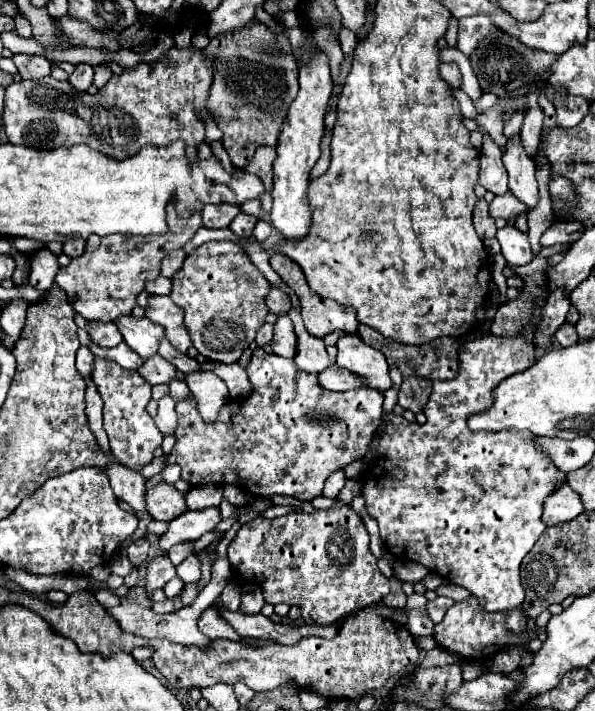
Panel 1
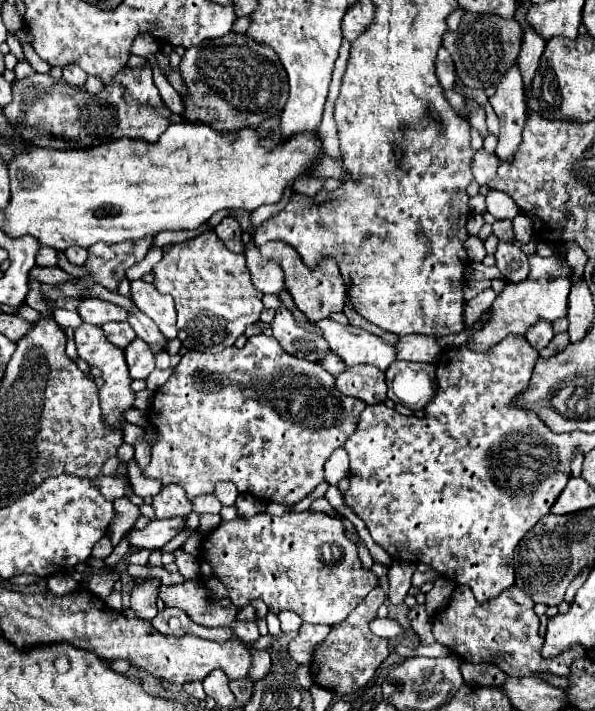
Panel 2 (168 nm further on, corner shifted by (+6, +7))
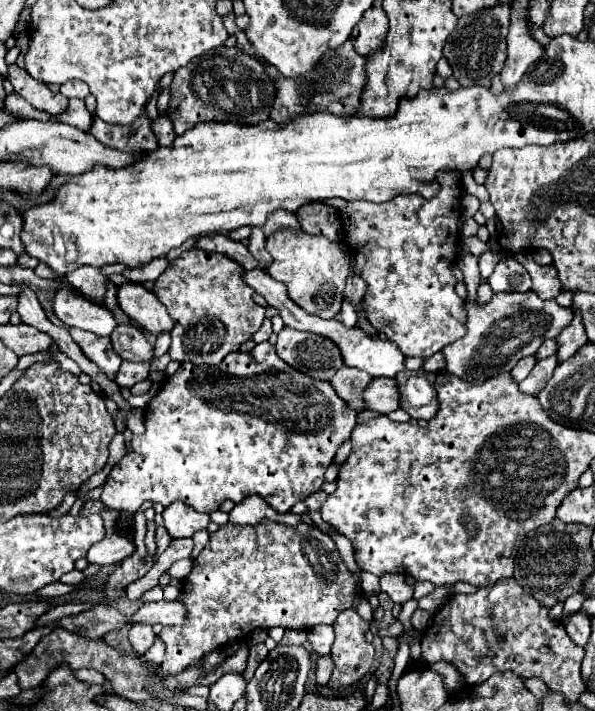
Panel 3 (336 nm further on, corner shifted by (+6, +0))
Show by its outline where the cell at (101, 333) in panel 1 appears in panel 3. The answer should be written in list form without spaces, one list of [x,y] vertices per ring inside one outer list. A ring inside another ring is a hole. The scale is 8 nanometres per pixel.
[[[117,326],[111,334],[111,342],[115,352],[123,360],[131,360],[131,362],[153,360],[153,346],[145,340],[143,330],[137,326]]]

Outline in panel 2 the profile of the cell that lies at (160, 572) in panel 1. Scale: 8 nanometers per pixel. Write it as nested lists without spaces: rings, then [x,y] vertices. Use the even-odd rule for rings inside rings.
[[[149,577],[143,583],[137,583],[131,593],[131,609],[137,613],[139,619],[151,621],[157,615],[157,593],[161,587],[159,577]]]

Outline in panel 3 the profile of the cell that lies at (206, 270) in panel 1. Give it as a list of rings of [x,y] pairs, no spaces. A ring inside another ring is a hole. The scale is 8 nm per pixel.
[[[191,248],[157,278],[155,294],[175,322],[167,352],[171,360],[217,366],[261,328],[265,308],[255,304],[253,290],[241,280],[241,272],[243,268],[227,256]]]

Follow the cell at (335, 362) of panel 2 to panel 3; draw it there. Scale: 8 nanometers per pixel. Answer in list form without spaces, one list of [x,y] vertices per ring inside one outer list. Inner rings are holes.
[[[339,368],[337,374],[333,376],[331,380],[331,386],[335,388],[337,396],[341,400],[345,400],[345,404],[355,410],[355,412],[363,412],[365,410],[365,402],[363,402],[363,388],[367,388],[367,384],[371,382],[373,378],[367,374],[367,372],[361,372],[361,370],[355,370],[355,368]]]

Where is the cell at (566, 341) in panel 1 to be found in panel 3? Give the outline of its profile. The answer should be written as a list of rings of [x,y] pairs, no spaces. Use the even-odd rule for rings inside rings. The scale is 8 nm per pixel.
[[[555,356],[539,360],[535,364],[535,368],[531,370],[531,374],[519,384],[519,390],[529,394],[529,396],[537,396],[545,388],[545,384],[549,382],[549,378],[553,376],[555,368],[557,368],[557,358]]]

